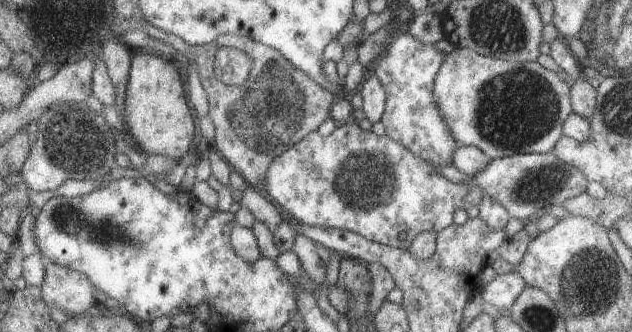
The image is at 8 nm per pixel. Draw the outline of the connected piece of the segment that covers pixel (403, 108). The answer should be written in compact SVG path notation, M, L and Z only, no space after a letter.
M408 31L395 32L390 36L386 50L371 65L373 76L380 81L385 92L384 110L379 118L385 135L436 168L450 164L454 150L459 146L450 136L446 124L440 120L440 110L432 98L434 76L444 56L433 44L414 40Z

